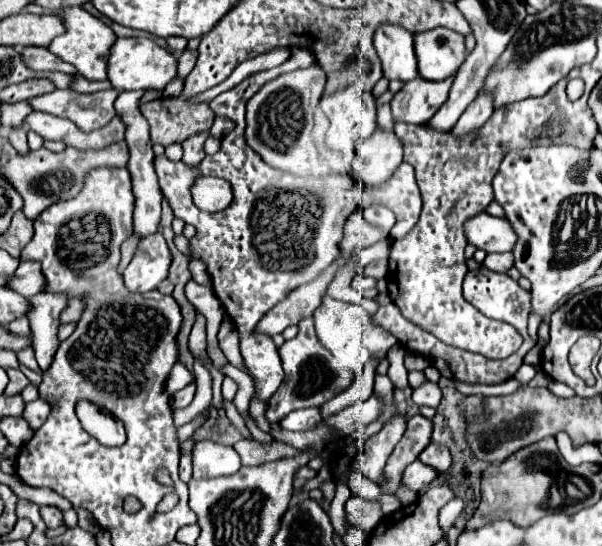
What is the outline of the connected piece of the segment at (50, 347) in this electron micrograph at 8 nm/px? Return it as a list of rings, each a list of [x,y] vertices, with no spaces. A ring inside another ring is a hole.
[[[42,292],[30,298],[32,312],[28,314],[32,326],[32,348],[36,354],[36,362],[42,370],[46,370],[54,358],[56,348],[60,346],[58,326],[60,312],[68,306],[70,296],[52,296],[52,292]]]

